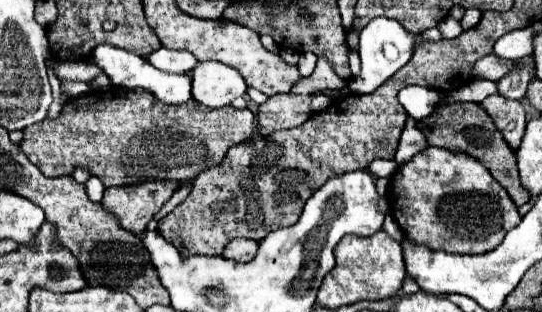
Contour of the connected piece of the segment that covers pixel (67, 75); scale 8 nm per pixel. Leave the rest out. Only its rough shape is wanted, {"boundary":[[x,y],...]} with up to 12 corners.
{"boundary":[[51,59],[59,81],[91,81],[99,67]]}

